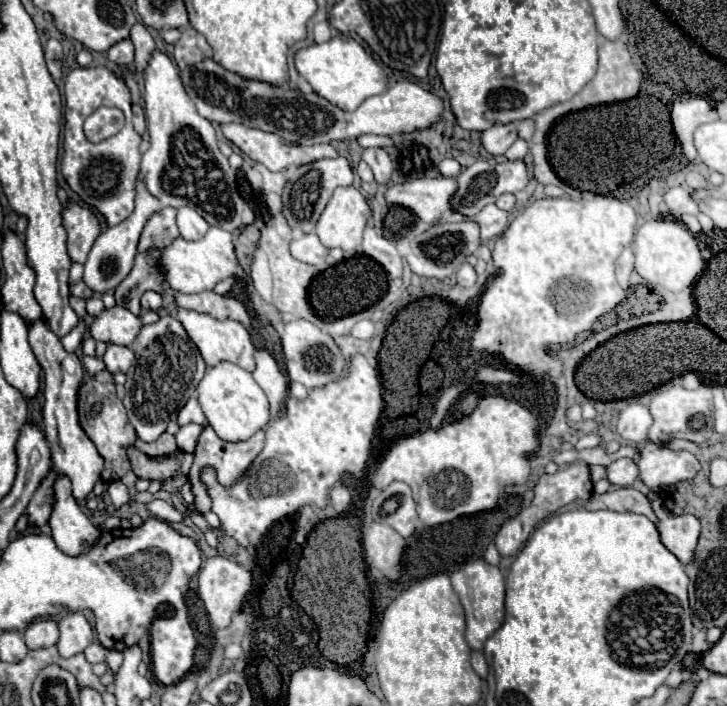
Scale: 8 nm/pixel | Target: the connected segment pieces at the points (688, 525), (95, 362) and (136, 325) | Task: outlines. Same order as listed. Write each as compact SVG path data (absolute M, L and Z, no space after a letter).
M660 498L650 500L654 514L658 516L656 528L660 532L662 544L682 562L688 564L692 560L696 540L700 536L700 522L692 514L676 516L672 514Z
M84 356L82 358L82 364L84 364L84 368L86 368L86 372L90 376L94 376L94 374L98 374L98 372L102 372L106 368L104 362L100 358L94 358L94 356Z
M114 306L94 318L94 322L90 324L90 334L94 336L94 340L128 346L138 336L140 328L142 322L138 316L134 316L124 306Z

